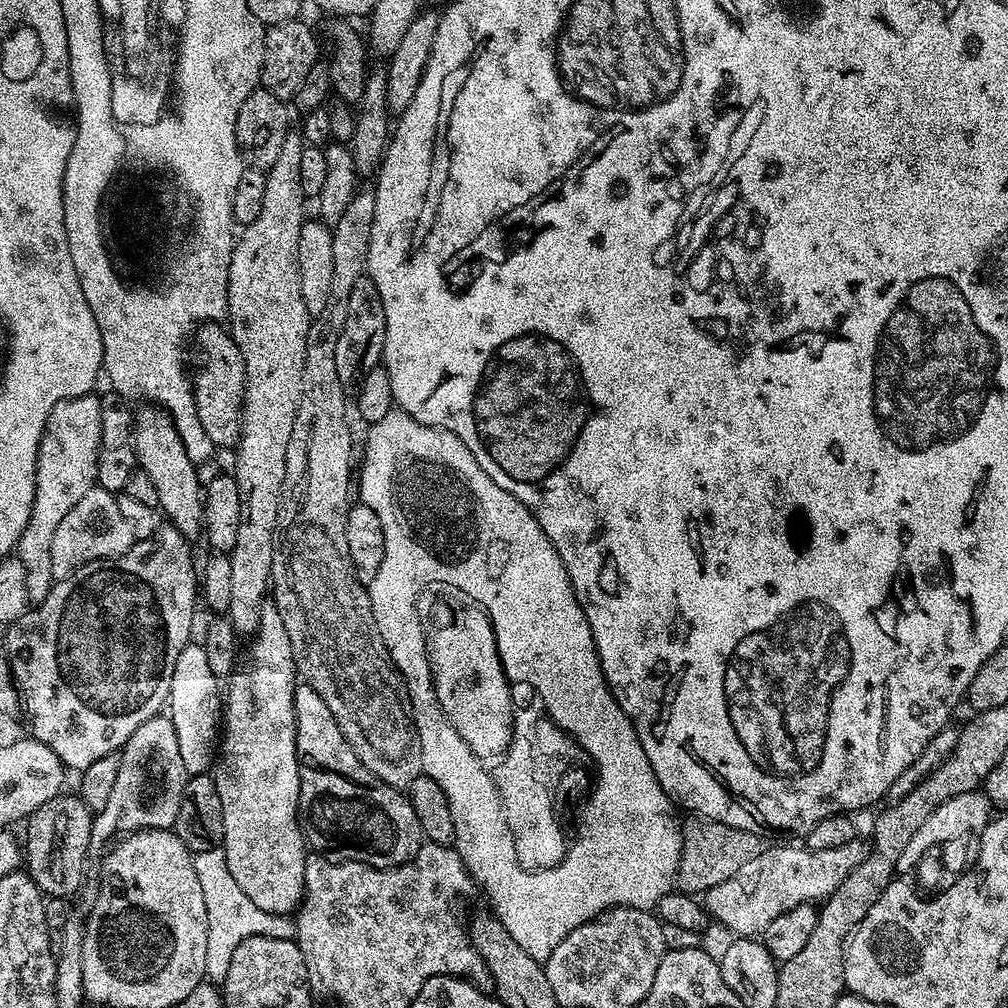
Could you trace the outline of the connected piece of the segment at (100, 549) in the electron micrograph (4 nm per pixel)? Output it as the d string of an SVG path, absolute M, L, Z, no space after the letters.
M99 486L86 490L78 502L74 502L74 510L62 518L58 530L54 533L54 542L50 542L50 566L52 567L53 581L64 580L67 576L80 569L83 564L89 564L95 560L111 560L114 556L122 556L132 549L136 543L134 533L130 531L130 526L126 518L118 511L118 502L113 493L108 492L105 488Z

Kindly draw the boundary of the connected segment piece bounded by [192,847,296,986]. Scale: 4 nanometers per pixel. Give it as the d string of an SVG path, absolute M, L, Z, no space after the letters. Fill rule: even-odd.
M223 847L214 850L202 850L193 855L194 870L198 873L198 883L202 885L202 898L206 901L206 970L205 977L211 983L223 985L226 970L230 970L230 958L234 958L234 950L246 942L246 938L265 936L266 938L282 938L290 940L295 937L296 925L291 915L279 916L254 906L246 893L234 882L234 874L230 874L230 866L226 866Z

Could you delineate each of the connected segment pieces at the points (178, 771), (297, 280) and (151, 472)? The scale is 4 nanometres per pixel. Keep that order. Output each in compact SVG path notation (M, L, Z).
M168 714L150 718L138 726L118 755L120 765L114 790L110 790L110 799L103 810L92 817L92 843L96 846L106 843L111 836L140 832L143 828L171 829L188 785L189 774L182 764L175 724Z
M290 128L277 161L265 173L266 194L262 198L262 214L258 214L254 222L246 225L241 231L244 232L241 236L239 233L230 260L226 327L231 332L238 350L242 350L246 366L246 386L242 430L239 443L234 448L234 475L242 502L242 522L238 522L238 542L234 542L230 553L232 601L226 615L236 633L245 638L251 637L260 625L260 610L270 592L272 563L276 549L276 523L286 478L286 446L290 446L294 418L298 418L298 406L302 402L302 370L306 366L306 334L310 323L306 302L302 302L302 278L298 274L298 234L302 234L302 226L306 219L306 197L301 181L304 147L306 145L303 131Z
M144 406L134 416L134 435L136 437L136 459L139 471L149 476L158 489L159 511L164 512L189 542L201 539L204 532L204 492L198 465L188 457L186 446L174 426L172 417L159 406Z

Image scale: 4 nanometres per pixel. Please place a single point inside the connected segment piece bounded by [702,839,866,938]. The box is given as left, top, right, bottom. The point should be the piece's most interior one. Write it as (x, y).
(772, 883)

